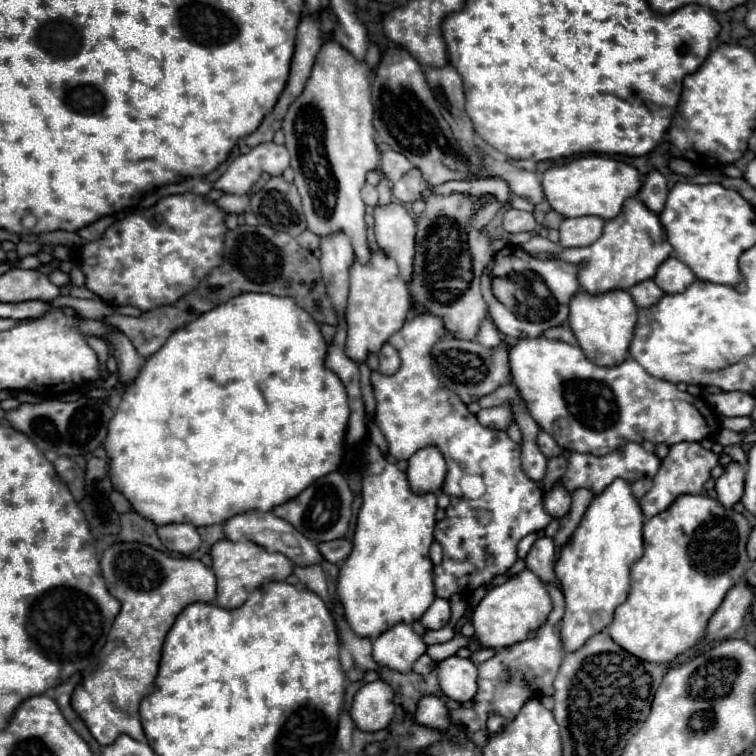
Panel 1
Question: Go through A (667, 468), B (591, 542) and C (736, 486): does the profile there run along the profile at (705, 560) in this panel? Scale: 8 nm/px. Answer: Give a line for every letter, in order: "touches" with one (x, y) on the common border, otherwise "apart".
A: touches (673, 501)
B: touches (630, 575)
C: touches (721, 502)

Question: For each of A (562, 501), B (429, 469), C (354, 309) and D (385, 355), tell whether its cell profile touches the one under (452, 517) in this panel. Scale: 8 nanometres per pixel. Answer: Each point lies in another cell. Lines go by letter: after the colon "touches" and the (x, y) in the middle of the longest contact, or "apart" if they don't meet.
A: touches (545, 508)
B: touches (443, 459)
C: touches (397, 330)
D: touches (399, 364)

